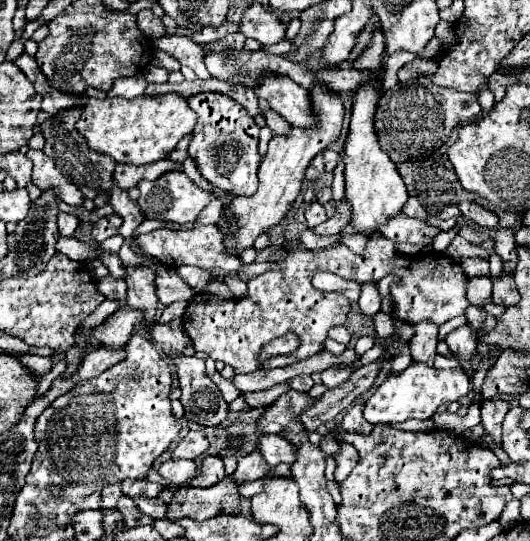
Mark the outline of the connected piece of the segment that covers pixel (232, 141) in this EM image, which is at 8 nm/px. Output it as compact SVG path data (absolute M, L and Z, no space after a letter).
M201 92L187 102L199 116L189 142L189 156L195 160L199 174L215 188L229 190L237 196L251 196L257 190L257 166L261 162L257 150L259 126L255 120L239 102L219 92Z

